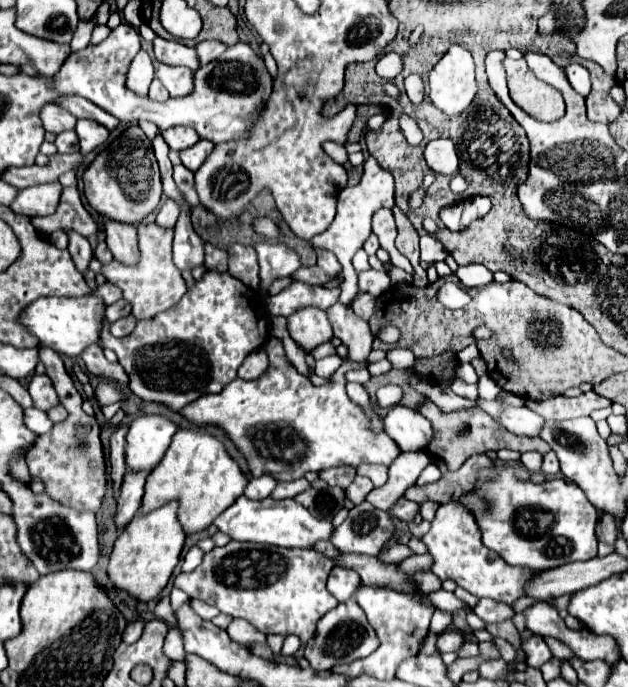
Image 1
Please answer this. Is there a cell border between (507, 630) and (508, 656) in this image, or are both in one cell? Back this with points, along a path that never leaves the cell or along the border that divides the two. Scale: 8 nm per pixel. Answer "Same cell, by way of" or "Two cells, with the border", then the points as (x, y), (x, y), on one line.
Two cells, with the border (494, 637), (503, 638), (509, 641), (509, 643), (511, 643), (515, 647), (517, 651), (517, 658), (515, 660), (515, 663)

